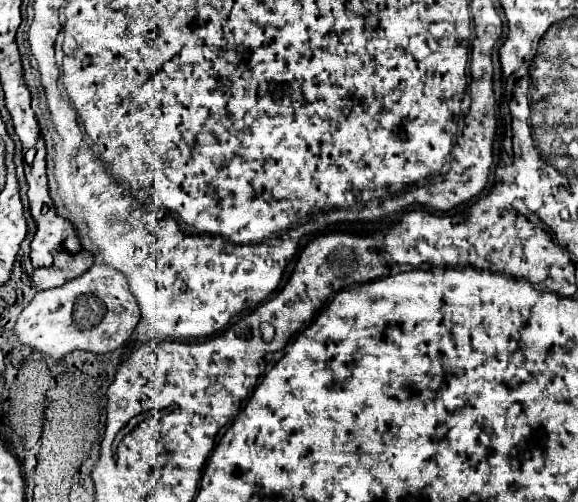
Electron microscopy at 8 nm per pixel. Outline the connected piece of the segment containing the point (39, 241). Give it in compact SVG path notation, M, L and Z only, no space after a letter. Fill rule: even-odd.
M39 192L39 194L29 194L29 198L33 198L31 202L37 202L37 204L31 204L31 214L37 222L37 232L31 242L33 266L41 268L41 266L53 264L51 252L59 246L71 254L79 252L81 244L79 244L73 224L55 212L53 202L45 204L47 200L41 200L41 198L49 198L49 196L41 196L41 192Z

